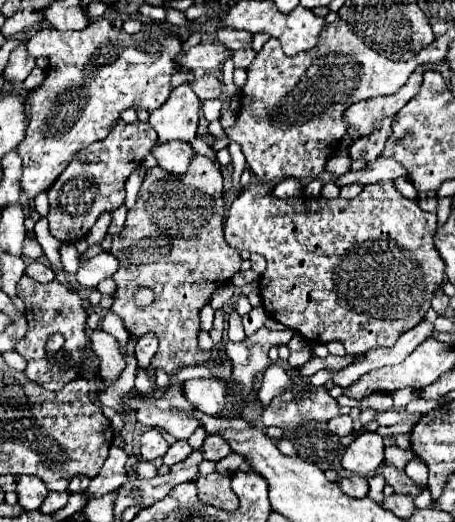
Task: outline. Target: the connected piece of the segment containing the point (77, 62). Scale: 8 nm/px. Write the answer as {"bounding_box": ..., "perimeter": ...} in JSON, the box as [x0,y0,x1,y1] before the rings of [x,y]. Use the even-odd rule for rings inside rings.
{"bounding_box":[18,19,182,199],"perimeter":[[[106,19],[92,21],[82,31],[56,31],[46,21],[28,41],[28,53],[36,58],[48,57],[44,83],[30,91],[26,99],[26,135],[18,145],[22,157],[22,189],[28,199],[48,189],[66,165],[86,149],[86,145],[104,139],[126,109],[154,111],[166,103],[172,93],[170,77],[176,71],[176,57],[182,39],[164,37],[160,31],[140,31],[134,35],[112,29]],[[140,49],[158,49],[144,53]],[[66,93],[72,93],[64,97]]]}

